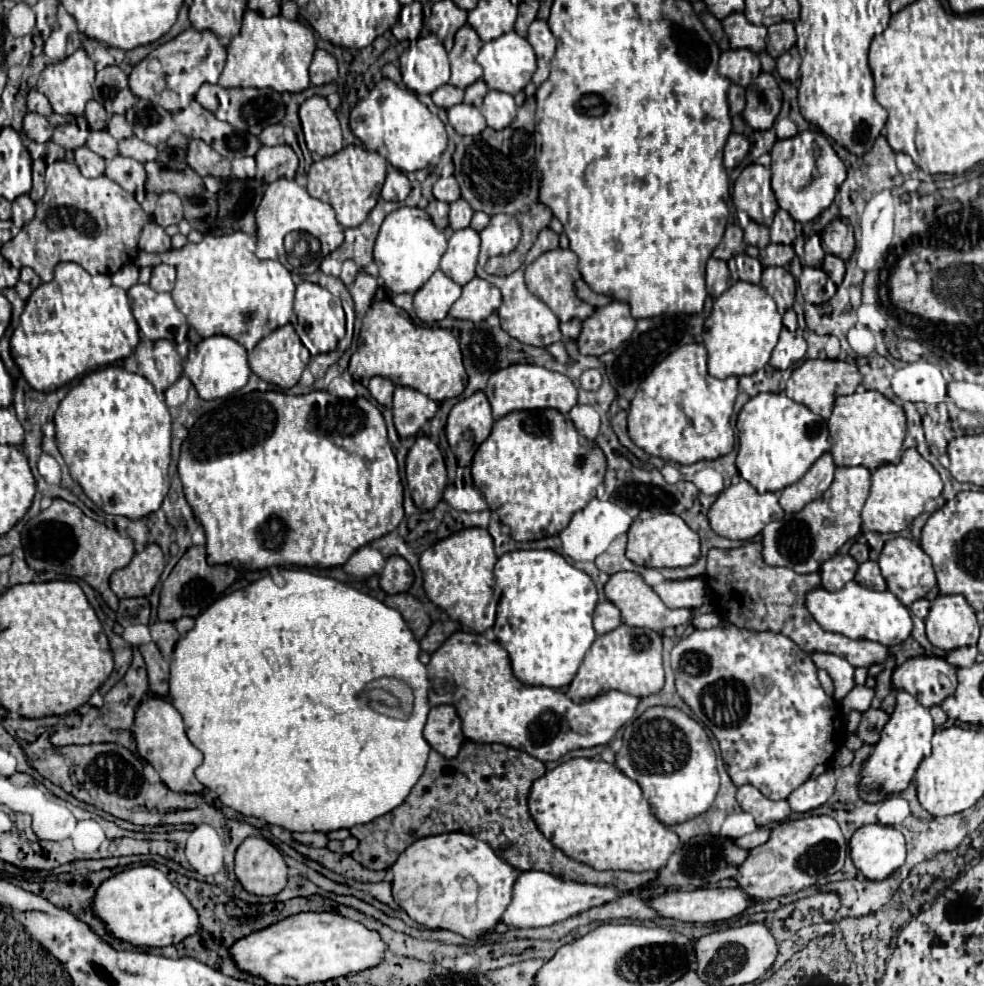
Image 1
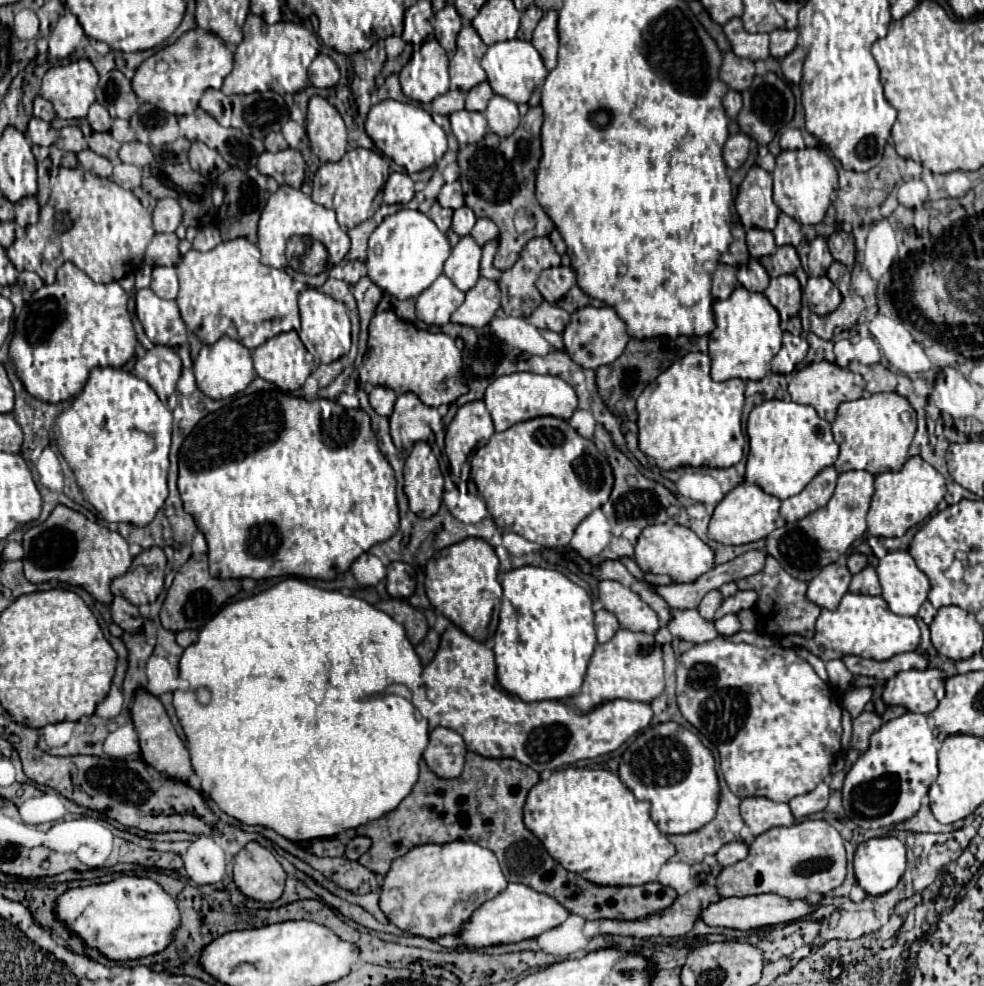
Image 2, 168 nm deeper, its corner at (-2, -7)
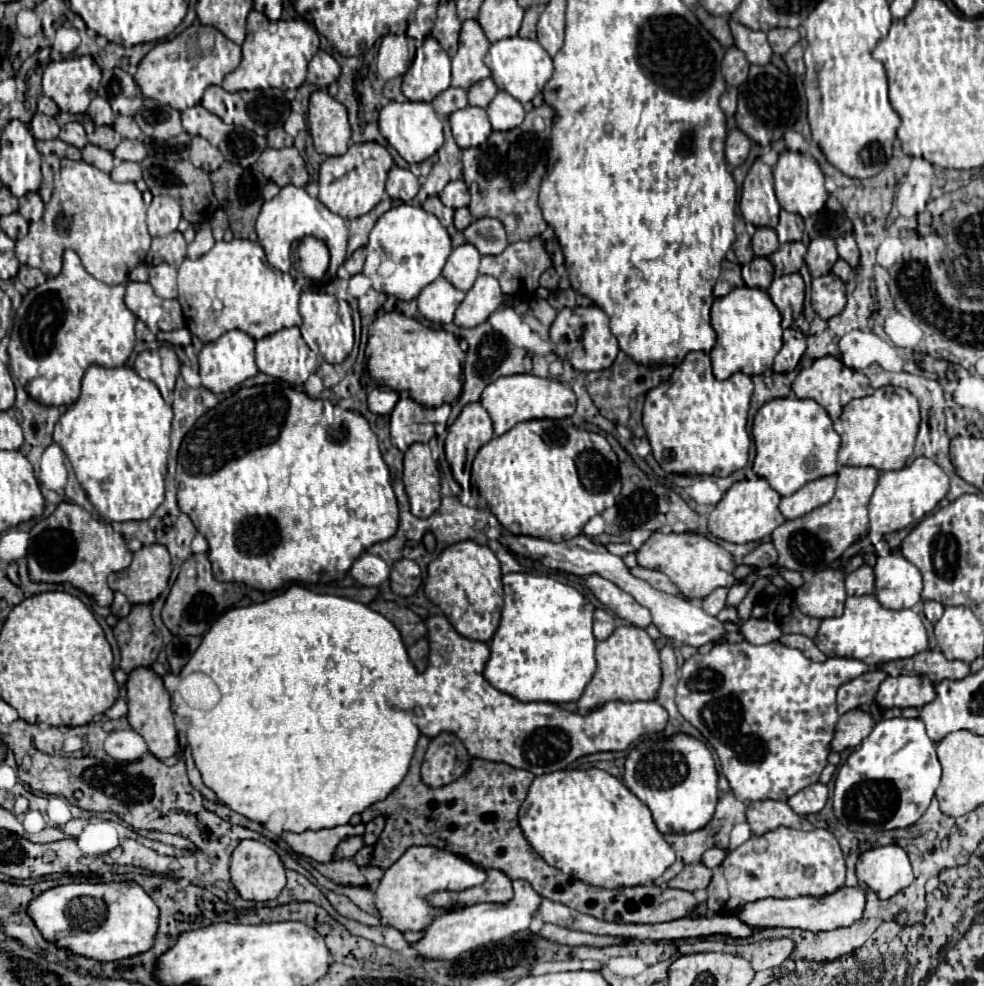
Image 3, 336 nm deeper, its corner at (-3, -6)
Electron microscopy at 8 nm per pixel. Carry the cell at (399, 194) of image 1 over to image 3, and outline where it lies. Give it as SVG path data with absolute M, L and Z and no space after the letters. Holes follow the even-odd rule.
M392 167L388 173L388 181L386 181L386 193L392 199L398 199L402 203L410 203L416 193L420 189L420 181L416 175L412 175L408 169L400 169L400 167Z

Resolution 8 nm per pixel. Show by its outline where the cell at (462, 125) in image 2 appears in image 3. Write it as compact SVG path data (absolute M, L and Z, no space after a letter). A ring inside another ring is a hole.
M466 107L454 111L450 115L450 127L460 149L478 147L492 133L488 115L482 107Z

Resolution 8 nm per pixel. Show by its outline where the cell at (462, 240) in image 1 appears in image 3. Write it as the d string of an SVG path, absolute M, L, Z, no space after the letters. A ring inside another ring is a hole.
M464 243L460 247L456 247L444 269L442 269L442 275L460 291L468 291L476 277L478 277L478 265L480 265L480 253L474 245L470 243Z

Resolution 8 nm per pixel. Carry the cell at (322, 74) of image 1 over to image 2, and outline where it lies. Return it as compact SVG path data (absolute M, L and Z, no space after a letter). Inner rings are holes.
M319 54L309 66L309 80L315 88L333 88L339 82L339 68L329 56Z

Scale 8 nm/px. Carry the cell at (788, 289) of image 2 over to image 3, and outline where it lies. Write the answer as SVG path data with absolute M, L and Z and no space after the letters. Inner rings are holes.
M798 273L782 275L772 281L768 287L768 295L778 307L782 315L782 327L790 327L794 319L802 315L802 303L804 303L804 281Z

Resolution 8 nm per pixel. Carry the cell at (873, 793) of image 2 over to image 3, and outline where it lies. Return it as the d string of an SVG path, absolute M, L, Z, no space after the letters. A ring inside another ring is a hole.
M922 719L880 721L840 767L834 787L834 813L842 825L866 835L910 827L928 809L940 775L936 743L926 735Z

